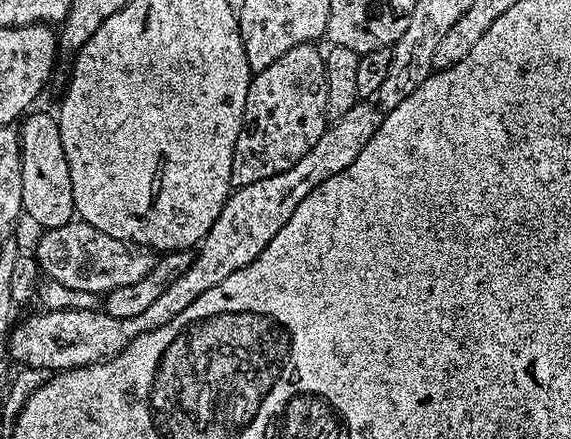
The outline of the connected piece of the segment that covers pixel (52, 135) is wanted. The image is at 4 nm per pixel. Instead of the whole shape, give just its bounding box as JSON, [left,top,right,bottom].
[21,111,75,223]

